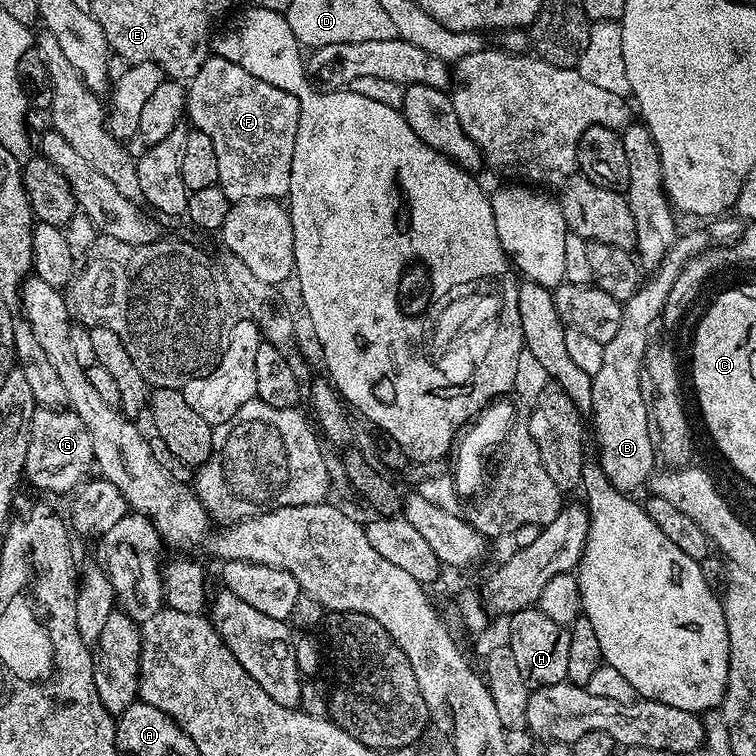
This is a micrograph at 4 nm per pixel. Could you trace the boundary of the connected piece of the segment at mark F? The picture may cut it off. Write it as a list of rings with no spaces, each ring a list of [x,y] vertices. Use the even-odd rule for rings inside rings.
[[[212,54],[209,55],[206,62],[202,62],[202,70],[198,70],[198,74],[187,81],[186,116],[195,131],[207,134],[210,137],[210,142],[214,142],[214,154],[218,158],[219,185],[228,200],[233,202],[242,200],[280,200],[287,197],[290,190],[290,162],[294,162],[294,142],[298,138],[298,126],[300,125],[300,103],[298,98],[294,98],[294,94],[286,94],[286,90],[278,90],[278,86],[270,86],[270,82],[262,82],[262,78],[254,78],[254,74],[242,70],[242,66],[234,66],[234,62]]]

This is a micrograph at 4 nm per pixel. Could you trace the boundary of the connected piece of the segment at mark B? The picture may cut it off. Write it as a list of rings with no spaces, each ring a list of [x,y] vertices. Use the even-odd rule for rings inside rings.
[[[696,230],[692,236],[681,235],[662,258],[662,262],[651,273],[652,276],[641,283],[640,289],[631,296],[629,300],[623,301],[622,322],[614,338],[603,344],[602,350],[602,374],[592,378],[592,410],[590,413],[590,428],[596,431],[596,444],[600,447],[598,459],[604,474],[612,481],[612,485],[619,492],[625,494],[635,493],[635,488],[640,488],[649,483],[654,475],[654,469],[658,464],[658,448],[654,443],[654,428],[650,423],[650,404],[642,398],[641,375],[644,371],[644,352],[648,349],[652,336],[652,323],[656,324],[663,312],[663,304],[666,302],[667,294],[671,286],[677,281],[678,274],[686,266],[692,256],[697,256],[711,245],[709,236],[702,230]]]

